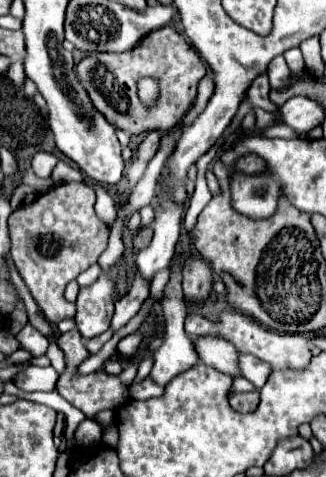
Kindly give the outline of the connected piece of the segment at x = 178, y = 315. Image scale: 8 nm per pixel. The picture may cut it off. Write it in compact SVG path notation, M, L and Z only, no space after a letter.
M172 264L172 274L170 274L170 282L166 284L166 290L164 290L164 300L162 300L162 306L164 306L164 318L166 318L166 330L164 330L164 344L154 352L154 366L152 366L152 372L150 372L150 380L160 384L160 386L166 386L170 382L172 376L196 366L198 362L198 354L194 354L194 344L192 344L192 338L184 332L184 318L186 318L186 304L184 304L184 294L182 294L182 288L180 288L180 278L182 278L182 272L180 272L180 264Z

